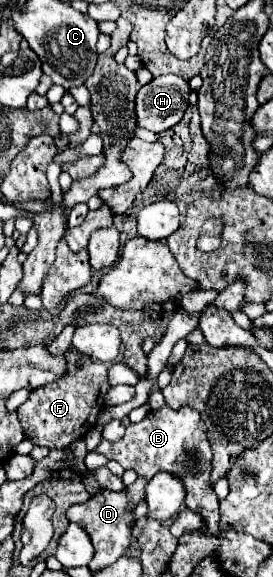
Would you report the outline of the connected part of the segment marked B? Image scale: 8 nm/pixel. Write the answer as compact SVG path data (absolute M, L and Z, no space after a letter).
M164 406L160 410L152 410L142 422L130 424L122 440L112 444L102 438L94 452L104 454L108 460L116 460L124 470L134 470L138 476L146 480L152 480L152 476L162 470L182 476L184 486L188 490L186 506L194 512L202 512L212 536L220 534L220 502L216 492L208 488L208 472L212 470L212 448L202 426L202 418L194 408L182 406L180 410L172 410L170 406Z

